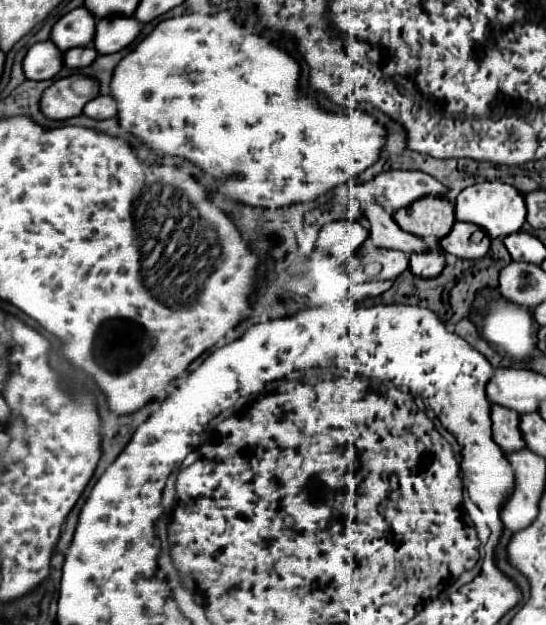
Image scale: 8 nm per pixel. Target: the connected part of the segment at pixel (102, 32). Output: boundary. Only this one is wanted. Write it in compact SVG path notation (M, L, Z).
M112 16L102 18L96 24L96 50L98 54L112 54L120 52L130 46L142 30L142 24L136 18L126 16Z

